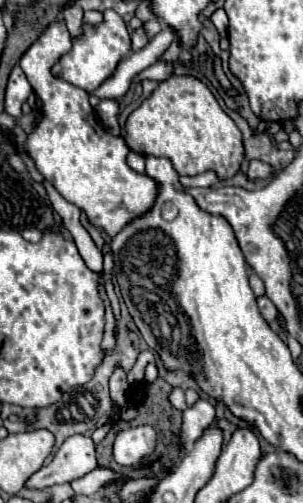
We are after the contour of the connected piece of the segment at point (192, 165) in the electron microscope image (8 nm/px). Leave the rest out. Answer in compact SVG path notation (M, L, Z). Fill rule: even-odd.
M172 75L156 85L152 95L130 113L124 141L138 155L168 157L180 175L214 171L220 181L234 177L244 161L242 133L222 111L212 91L194 75Z

